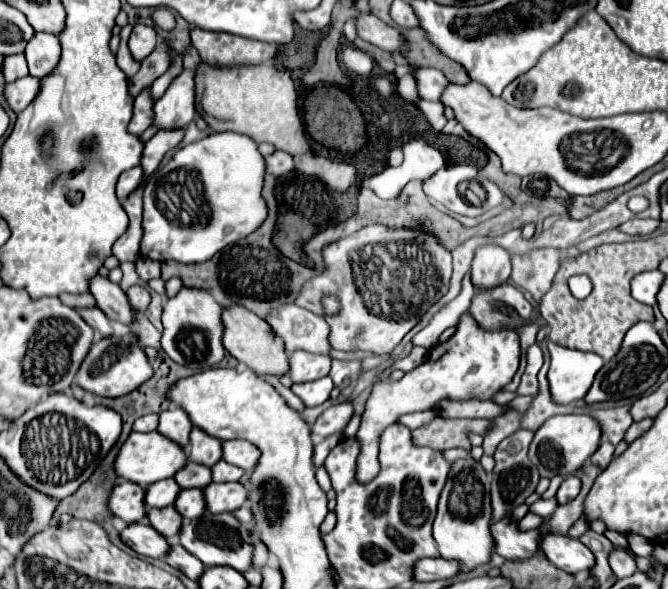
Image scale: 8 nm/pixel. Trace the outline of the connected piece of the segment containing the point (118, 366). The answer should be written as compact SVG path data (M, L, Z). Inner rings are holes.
M136 334L126 336L108 336L92 344L88 358L84 358L84 364L80 364L80 372L76 374L78 386L84 390L98 394L98 396L124 396L136 390L140 384L144 384L148 378L152 378L152 366L144 354L144 350L138 344ZM136 342L136 344L130 344Z

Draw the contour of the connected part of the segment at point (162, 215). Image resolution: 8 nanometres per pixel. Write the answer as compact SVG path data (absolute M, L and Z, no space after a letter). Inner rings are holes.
M214 132L206 138L198 138L192 144L184 146L172 156L172 160L166 166L162 166L154 176L146 180L142 216L144 234L140 240L140 254L158 262L176 260L184 264L198 264L210 260L224 246L242 240L264 222L266 202L260 194L262 180L264 158L258 152L256 142L244 134ZM190 168L196 170L202 180L204 198L210 206L210 216L196 214L190 210L186 212L188 202L182 196L182 188L158 188L164 184L158 180L178 180L176 186L184 184L186 174L190 174Z

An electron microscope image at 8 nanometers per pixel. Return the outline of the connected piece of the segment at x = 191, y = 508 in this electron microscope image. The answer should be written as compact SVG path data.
M190 488L190 490L182 490L180 496L176 498L176 504L174 504L180 512L180 516L184 518L200 518L204 514L204 496L202 496L202 490L198 488Z

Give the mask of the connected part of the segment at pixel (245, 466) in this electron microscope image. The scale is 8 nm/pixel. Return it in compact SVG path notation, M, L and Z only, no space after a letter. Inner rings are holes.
M226 440L222 442L222 458L242 470L252 470L260 458L260 450L246 440Z

